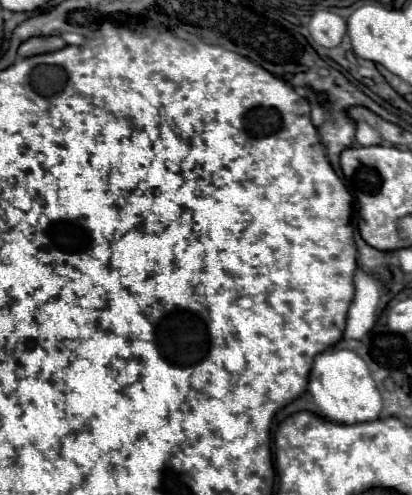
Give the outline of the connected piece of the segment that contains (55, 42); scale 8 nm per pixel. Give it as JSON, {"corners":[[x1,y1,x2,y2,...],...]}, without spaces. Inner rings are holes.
{"corners":[[32,37,28,41,24,41,18,47,18,57,32,57,32,55,40,55,40,53,50,53,50,51,58,51,62,49,66,43,60,37]]}

